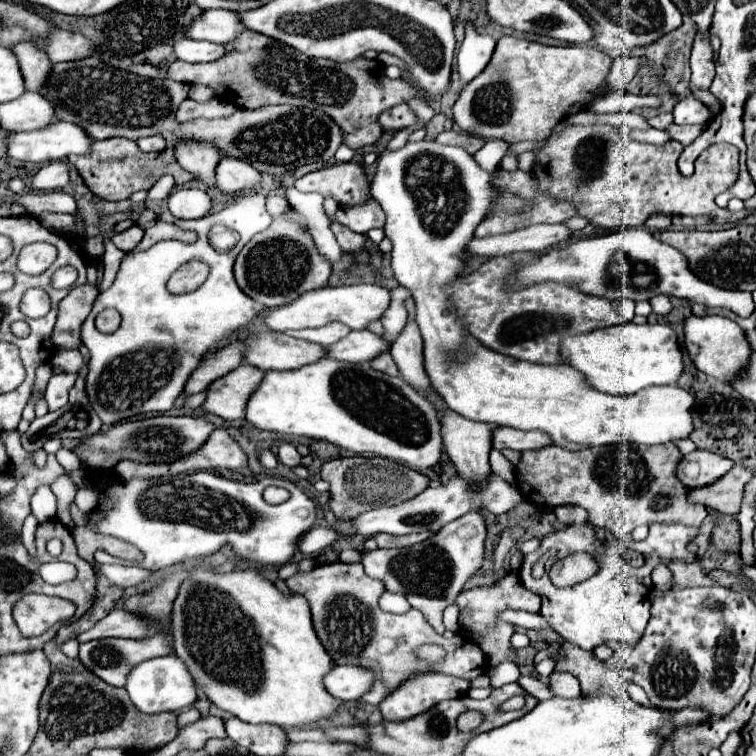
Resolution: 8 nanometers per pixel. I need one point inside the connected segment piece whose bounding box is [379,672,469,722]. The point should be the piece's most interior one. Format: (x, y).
(425, 689)

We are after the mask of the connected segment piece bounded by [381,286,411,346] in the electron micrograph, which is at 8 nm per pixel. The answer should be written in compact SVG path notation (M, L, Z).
M393 288L391 290L391 304L385 310L385 314L381 317L381 322L384 327L383 339L391 346L400 332L407 323L408 313L405 309L405 298L409 298L409 290L407 288Z

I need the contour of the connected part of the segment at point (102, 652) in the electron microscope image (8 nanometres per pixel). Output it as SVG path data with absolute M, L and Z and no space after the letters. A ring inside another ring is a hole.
M159 634L157 638L145 638L145 640L117 640L117 638L103 638L103 640L91 640L79 646L79 660L81 664L91 670L93 674L97 674L101 680L109 682L111 686L123 686L125 684L125 674L137 666L143 660L155 658L155 656L165 656L169 654L169 636L167 634Z

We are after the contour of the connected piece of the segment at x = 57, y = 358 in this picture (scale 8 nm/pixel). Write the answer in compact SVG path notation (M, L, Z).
M61 350L61 352L53 354L51 364L61 368L63 372L73 372L73 374L79 376L83 366L85 366L85 358L79 350Z

